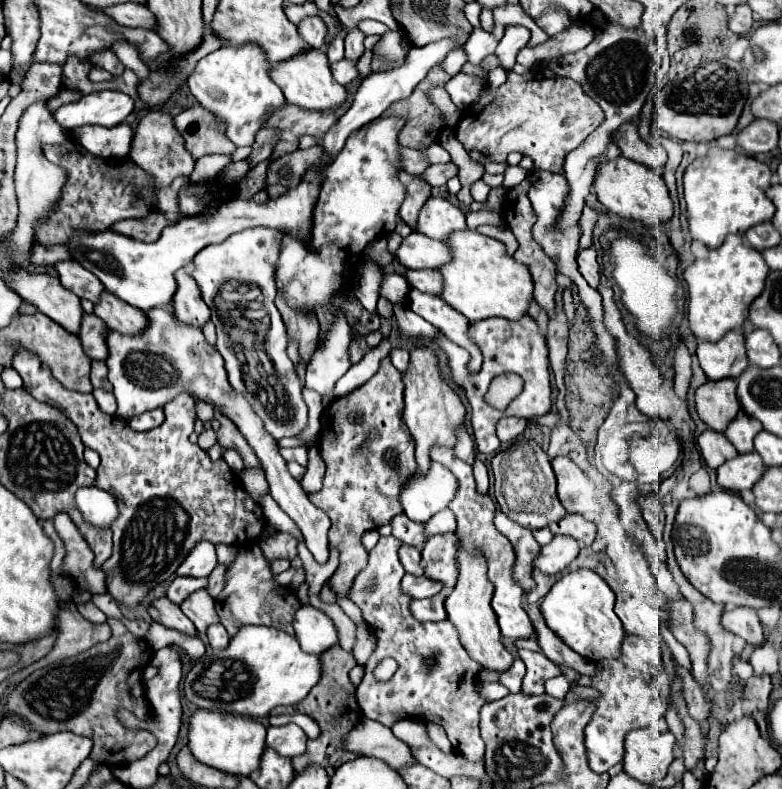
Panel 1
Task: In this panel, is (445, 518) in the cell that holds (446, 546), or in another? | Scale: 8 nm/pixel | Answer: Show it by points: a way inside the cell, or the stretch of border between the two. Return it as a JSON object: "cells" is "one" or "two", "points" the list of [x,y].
{"cells":"two","points":[[426,540],[429,540],[431,537],[434,537],[435,535],[440,535],[443,533],[455,533]]}

